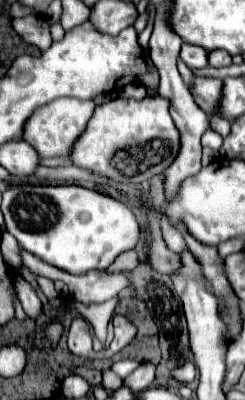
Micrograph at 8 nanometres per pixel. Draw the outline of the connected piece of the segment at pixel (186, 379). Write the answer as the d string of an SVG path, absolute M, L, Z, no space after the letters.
M192 362L183 363L171 371L172 377L184 384L192 382L197 375L197 368Z

